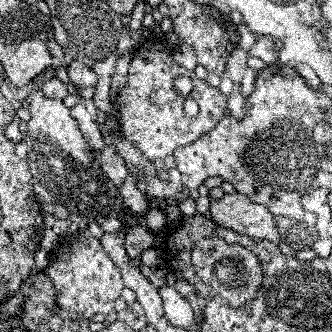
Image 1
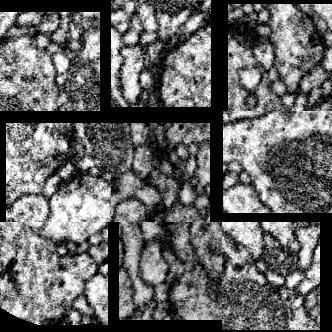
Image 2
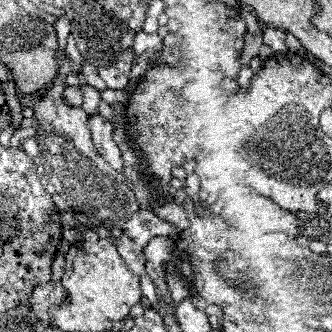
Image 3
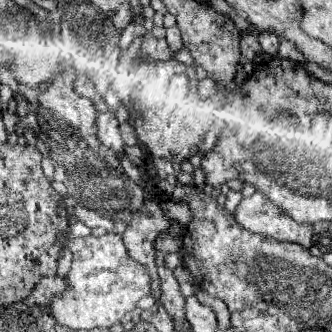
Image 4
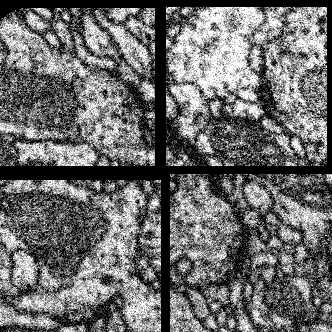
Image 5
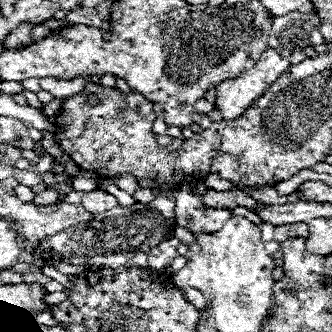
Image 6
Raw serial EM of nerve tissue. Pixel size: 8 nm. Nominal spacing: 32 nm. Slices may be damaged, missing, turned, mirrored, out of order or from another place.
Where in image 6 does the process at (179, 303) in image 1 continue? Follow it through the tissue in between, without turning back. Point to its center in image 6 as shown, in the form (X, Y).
(317, 191)

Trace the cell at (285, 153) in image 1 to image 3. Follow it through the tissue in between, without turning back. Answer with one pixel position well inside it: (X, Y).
(271, 136)

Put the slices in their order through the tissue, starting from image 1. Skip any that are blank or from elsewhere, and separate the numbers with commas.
1, 2, 3, 4, 5, 6

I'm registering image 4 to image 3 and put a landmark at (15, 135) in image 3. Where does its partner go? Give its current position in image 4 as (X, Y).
(22, 129)

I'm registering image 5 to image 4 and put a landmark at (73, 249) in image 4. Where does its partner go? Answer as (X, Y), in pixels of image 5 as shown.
(250, 75)

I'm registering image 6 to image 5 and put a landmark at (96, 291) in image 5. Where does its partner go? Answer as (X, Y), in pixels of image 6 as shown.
(129, 27)

